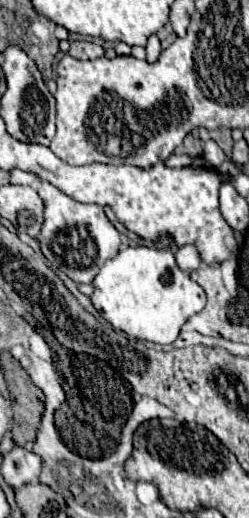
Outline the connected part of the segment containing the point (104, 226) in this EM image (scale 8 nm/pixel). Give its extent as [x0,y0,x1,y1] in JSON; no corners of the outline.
[36,181,120,283]

